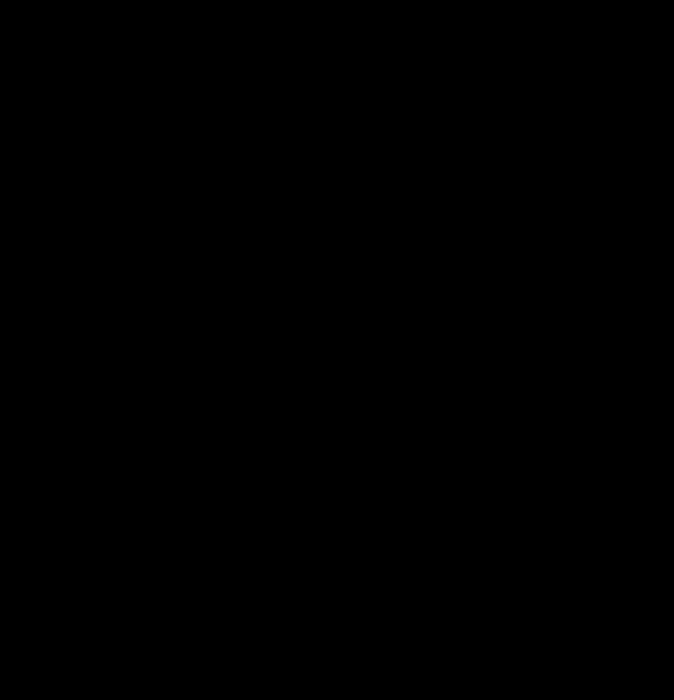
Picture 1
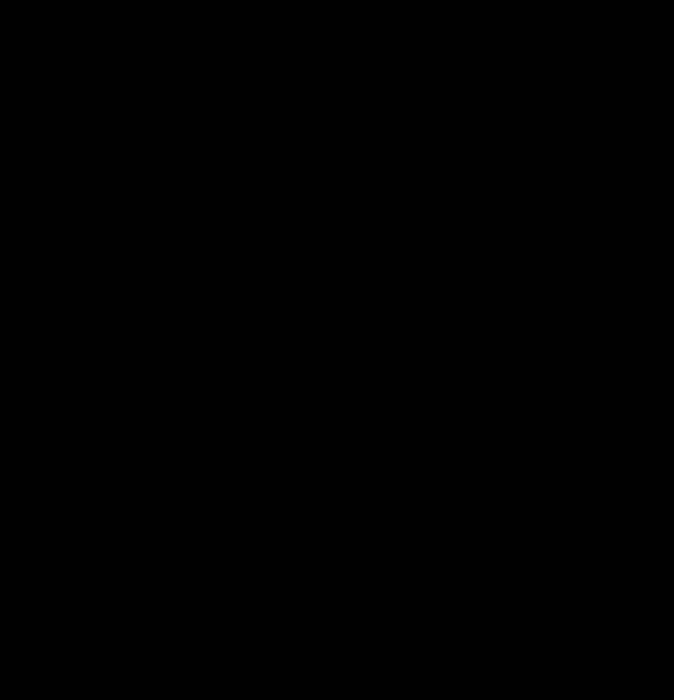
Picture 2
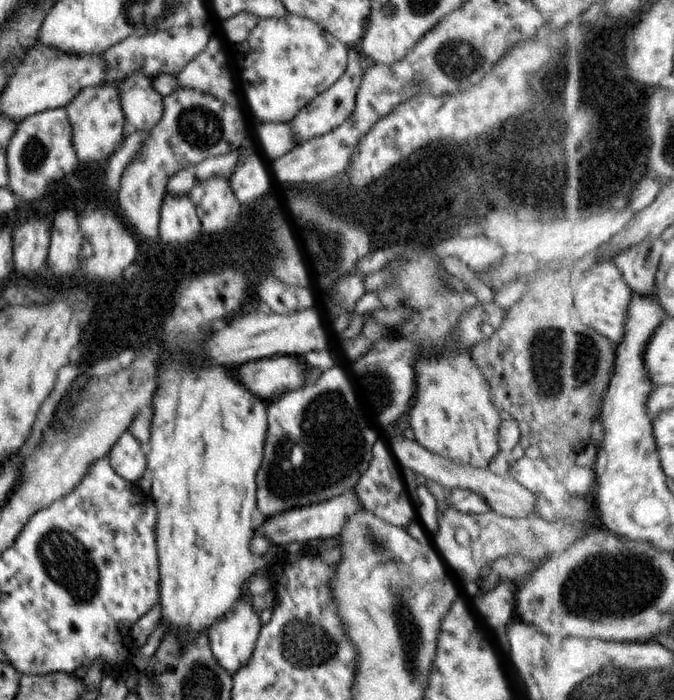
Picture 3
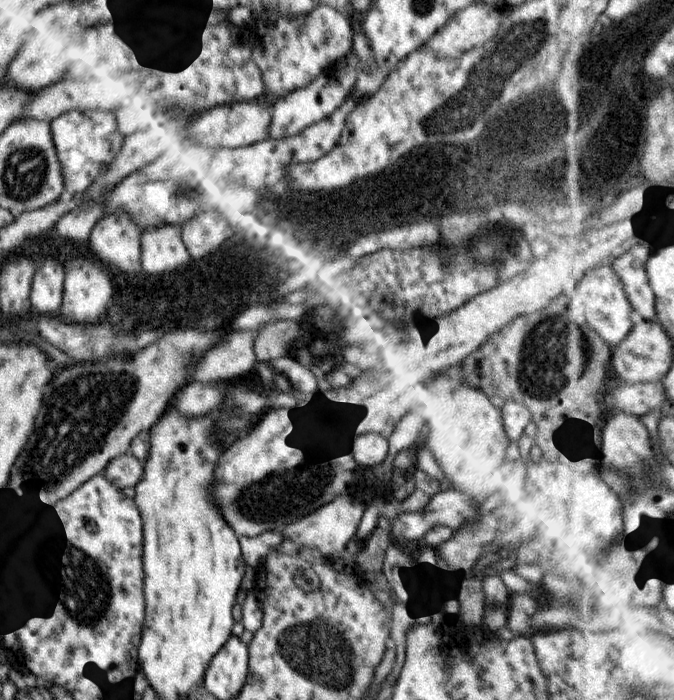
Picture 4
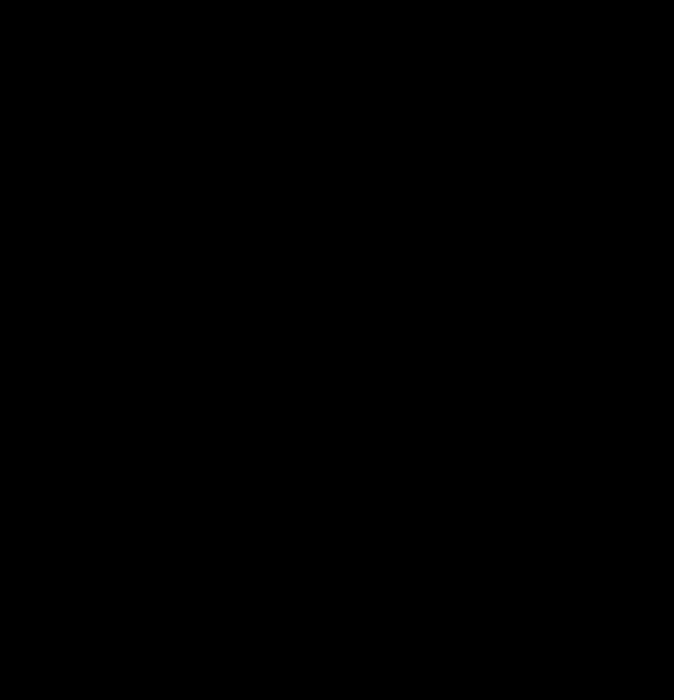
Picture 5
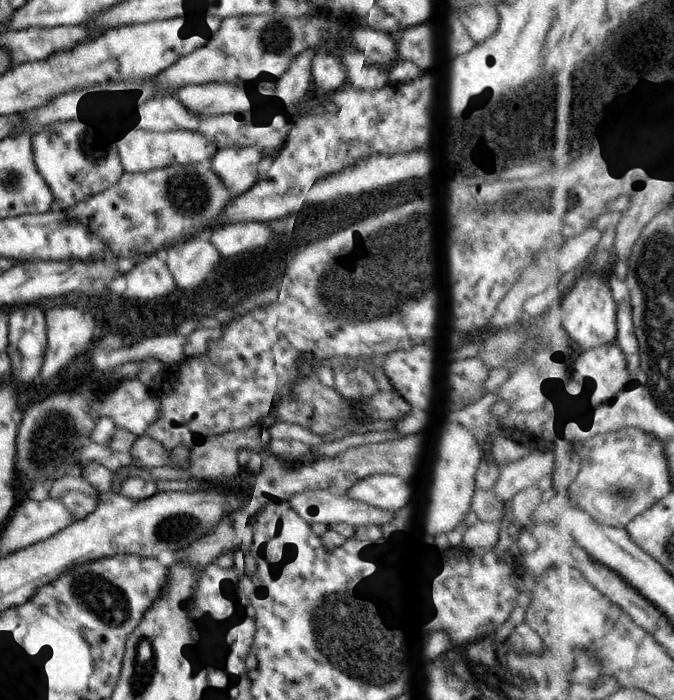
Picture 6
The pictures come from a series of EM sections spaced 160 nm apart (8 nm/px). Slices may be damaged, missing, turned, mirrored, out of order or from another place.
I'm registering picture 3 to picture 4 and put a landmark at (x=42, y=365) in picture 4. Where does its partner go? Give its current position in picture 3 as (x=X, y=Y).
(x=47, y=354)

